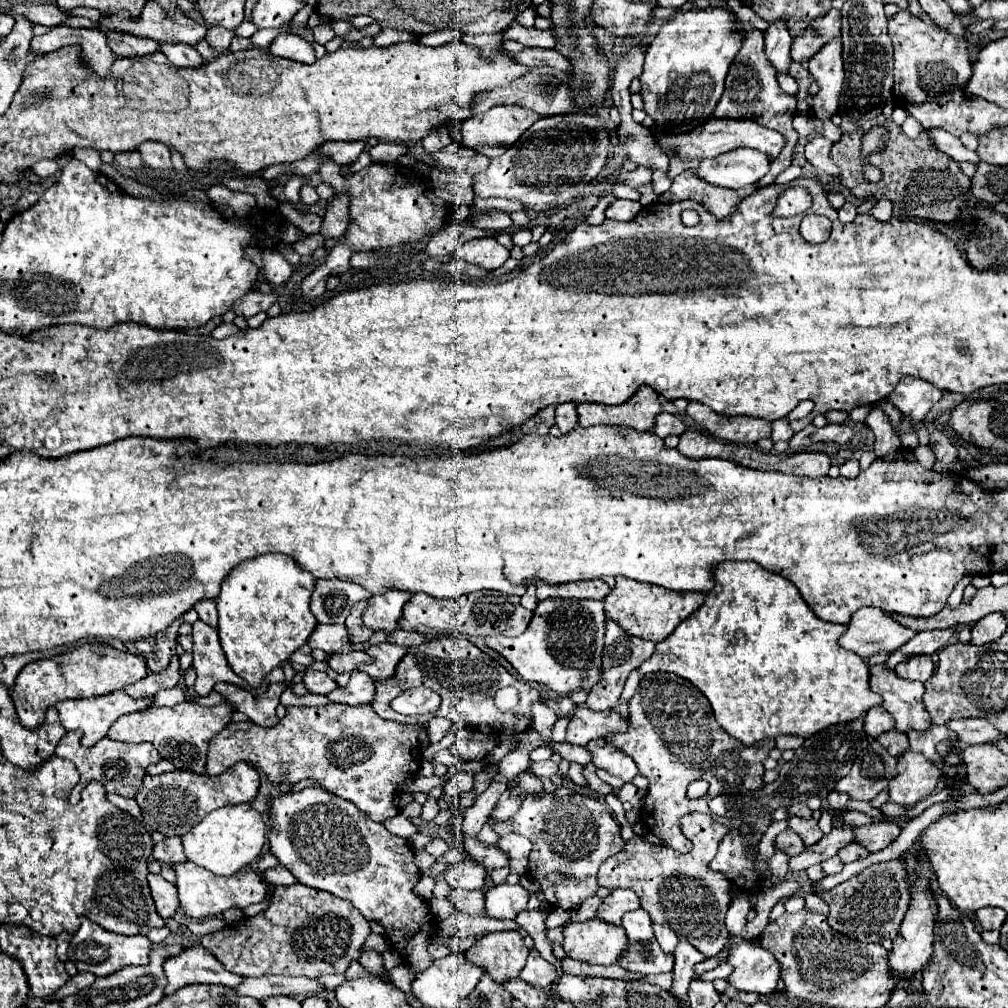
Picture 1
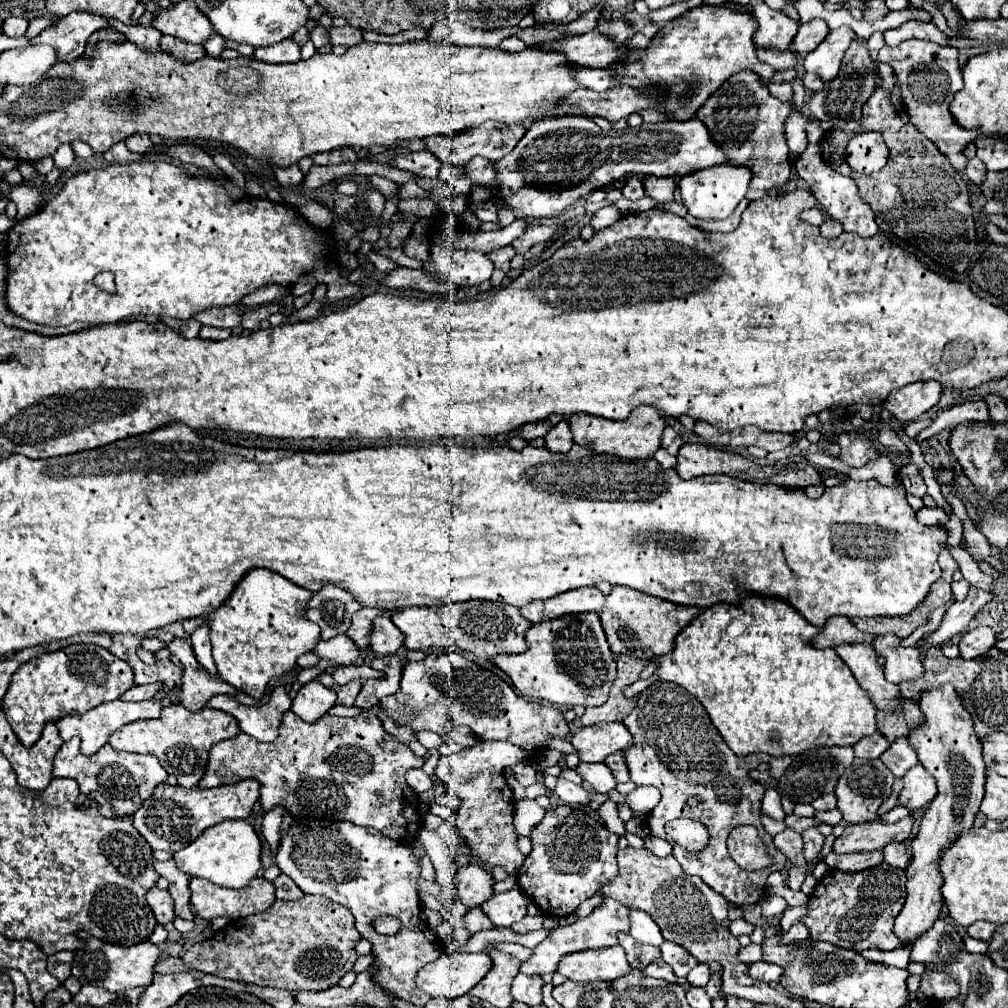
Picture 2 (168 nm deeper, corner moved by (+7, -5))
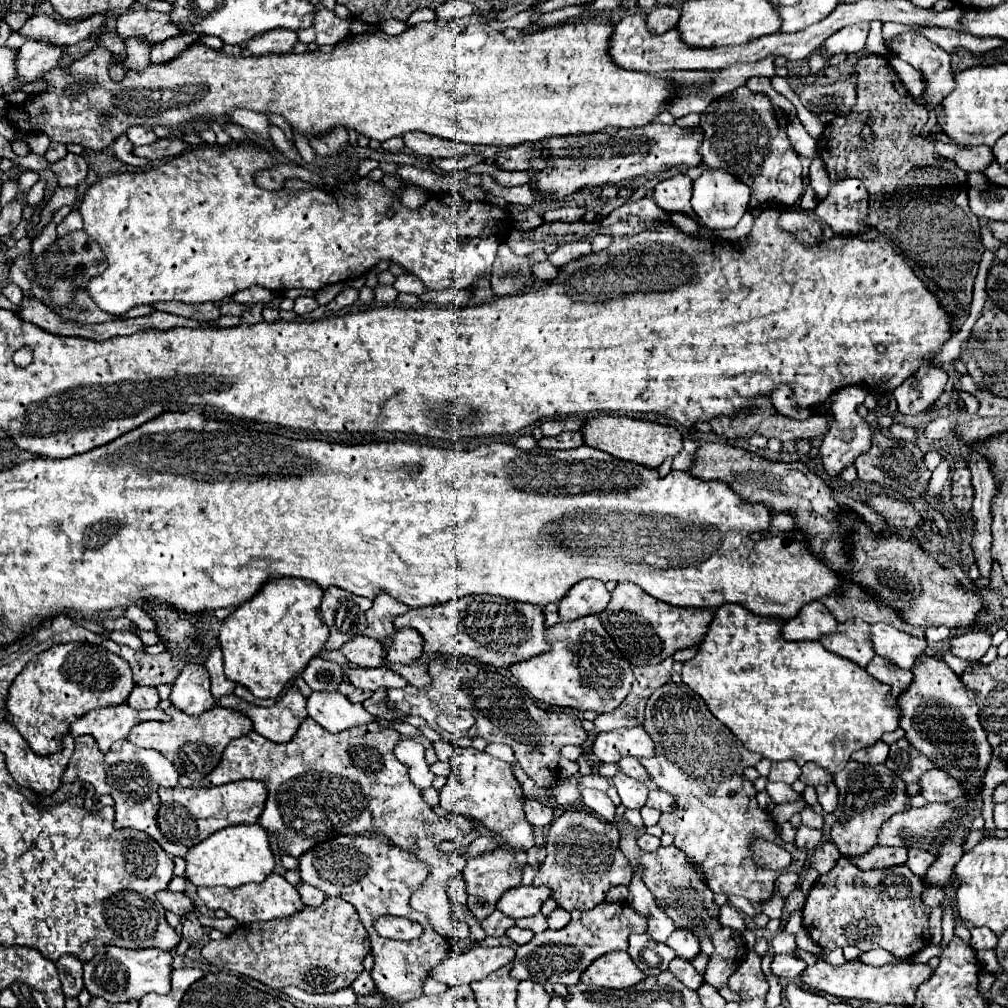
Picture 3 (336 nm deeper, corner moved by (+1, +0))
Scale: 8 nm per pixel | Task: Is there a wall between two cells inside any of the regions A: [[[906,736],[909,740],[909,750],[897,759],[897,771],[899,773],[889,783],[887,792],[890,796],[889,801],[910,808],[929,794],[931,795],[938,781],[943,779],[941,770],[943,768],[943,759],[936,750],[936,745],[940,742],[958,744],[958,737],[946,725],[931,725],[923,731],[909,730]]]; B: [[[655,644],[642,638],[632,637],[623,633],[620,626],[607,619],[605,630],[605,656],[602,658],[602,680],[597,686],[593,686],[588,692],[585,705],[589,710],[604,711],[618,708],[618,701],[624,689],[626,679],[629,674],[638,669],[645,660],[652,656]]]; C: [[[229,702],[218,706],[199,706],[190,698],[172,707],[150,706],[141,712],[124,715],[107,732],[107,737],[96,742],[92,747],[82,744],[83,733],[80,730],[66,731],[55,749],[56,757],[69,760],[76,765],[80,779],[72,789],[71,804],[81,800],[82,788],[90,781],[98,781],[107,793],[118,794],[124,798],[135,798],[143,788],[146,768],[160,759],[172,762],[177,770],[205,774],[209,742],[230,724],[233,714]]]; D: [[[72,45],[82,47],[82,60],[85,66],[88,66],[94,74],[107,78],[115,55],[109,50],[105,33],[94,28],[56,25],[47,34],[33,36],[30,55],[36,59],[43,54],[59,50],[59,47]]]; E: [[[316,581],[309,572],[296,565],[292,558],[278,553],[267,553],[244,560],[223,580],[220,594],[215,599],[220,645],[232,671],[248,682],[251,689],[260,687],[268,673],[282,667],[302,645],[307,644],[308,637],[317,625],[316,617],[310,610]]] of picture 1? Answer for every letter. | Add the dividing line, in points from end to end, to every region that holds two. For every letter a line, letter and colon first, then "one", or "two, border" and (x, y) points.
A: two, border (909, 750), (921, 753), (941, 768)
B: one
C: two, border (106, 737), (131, 743), (149, 742), (161, 757)
D: one
E: one

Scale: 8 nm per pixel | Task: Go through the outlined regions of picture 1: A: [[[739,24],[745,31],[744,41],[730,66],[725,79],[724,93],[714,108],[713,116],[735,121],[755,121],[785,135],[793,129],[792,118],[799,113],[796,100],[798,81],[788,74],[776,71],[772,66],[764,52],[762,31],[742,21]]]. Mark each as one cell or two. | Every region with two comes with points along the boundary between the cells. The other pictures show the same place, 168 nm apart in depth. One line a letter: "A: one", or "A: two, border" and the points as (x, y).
A: two, border (777, 71), (775, 73), (777, 83), (787, 93), (795, 94)

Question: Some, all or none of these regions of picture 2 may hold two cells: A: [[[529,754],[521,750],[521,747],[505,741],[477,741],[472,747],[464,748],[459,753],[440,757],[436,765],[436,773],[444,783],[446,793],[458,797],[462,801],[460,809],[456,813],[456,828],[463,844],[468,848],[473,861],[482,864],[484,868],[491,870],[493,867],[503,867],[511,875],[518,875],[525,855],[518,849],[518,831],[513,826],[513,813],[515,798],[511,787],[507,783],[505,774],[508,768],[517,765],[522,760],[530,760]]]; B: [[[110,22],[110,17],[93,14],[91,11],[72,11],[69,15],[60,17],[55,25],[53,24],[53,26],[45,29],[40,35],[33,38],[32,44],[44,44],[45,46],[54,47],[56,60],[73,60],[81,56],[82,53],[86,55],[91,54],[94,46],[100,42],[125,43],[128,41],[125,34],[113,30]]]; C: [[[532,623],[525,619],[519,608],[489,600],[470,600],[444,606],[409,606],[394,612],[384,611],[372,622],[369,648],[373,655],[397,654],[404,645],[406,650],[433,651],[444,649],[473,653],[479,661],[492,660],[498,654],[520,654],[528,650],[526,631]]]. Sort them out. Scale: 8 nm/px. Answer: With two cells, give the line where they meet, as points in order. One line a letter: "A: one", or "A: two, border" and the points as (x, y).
A: one
B: two, border (109, 26), (95, 30), (88, 37), (84, 52)
C: two, border (392, 612), (390, 620), (404, 637), (404, 644)

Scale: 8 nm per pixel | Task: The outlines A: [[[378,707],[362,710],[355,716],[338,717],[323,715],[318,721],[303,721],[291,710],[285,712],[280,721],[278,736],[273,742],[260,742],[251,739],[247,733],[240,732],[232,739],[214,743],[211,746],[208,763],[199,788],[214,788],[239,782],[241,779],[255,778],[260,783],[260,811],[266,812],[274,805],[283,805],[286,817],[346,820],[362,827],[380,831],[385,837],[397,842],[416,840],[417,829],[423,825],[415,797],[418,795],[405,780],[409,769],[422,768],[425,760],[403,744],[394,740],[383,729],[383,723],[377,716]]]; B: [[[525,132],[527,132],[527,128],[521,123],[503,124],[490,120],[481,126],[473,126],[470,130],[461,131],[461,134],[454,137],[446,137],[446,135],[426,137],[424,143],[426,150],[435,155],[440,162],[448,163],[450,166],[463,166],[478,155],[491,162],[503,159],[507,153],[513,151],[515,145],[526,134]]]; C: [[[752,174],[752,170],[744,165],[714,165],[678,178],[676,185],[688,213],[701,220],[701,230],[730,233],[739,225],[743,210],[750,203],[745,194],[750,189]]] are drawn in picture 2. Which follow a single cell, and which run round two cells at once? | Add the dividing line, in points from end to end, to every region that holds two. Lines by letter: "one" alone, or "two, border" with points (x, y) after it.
A: one
B: one
C: two, border (744, 198), (727, 217), (701, 220)

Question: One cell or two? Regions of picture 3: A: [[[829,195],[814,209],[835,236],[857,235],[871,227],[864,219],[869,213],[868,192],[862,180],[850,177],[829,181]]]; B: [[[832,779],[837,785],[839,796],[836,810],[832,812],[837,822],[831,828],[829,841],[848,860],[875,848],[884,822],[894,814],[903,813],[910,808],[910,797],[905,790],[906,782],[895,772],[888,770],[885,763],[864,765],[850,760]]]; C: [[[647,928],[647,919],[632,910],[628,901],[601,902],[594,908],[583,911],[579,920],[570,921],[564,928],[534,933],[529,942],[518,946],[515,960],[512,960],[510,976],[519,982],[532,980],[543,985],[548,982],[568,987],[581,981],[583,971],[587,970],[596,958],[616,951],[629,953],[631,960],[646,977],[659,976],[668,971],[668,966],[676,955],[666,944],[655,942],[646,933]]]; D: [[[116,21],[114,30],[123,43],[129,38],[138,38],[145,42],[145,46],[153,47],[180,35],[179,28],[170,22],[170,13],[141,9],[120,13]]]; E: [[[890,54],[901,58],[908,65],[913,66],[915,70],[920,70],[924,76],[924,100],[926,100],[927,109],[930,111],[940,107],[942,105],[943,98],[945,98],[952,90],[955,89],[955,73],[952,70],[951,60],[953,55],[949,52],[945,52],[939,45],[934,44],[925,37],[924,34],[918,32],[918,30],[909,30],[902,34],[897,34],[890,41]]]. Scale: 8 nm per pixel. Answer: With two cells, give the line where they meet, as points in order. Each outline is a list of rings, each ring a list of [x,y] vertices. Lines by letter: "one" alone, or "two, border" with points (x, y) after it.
A: one
B: one
C: two, border (645, 933), (633, 932), (627, 938), (626, 950)
D: one
E: one

